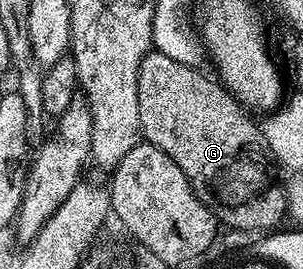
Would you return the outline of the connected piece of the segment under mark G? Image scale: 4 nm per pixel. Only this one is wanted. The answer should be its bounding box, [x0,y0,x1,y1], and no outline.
[138,48,286,231]

